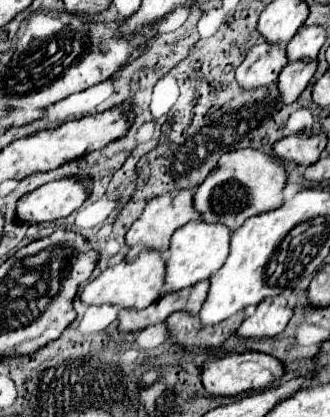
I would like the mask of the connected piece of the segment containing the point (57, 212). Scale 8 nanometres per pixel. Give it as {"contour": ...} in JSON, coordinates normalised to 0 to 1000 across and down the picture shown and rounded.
{"contour":[[[188,427],[145,436],[55,480],[48,518],[79,537],[127,537],[200,523],[255,489],[273,451],[273,432]]]}

